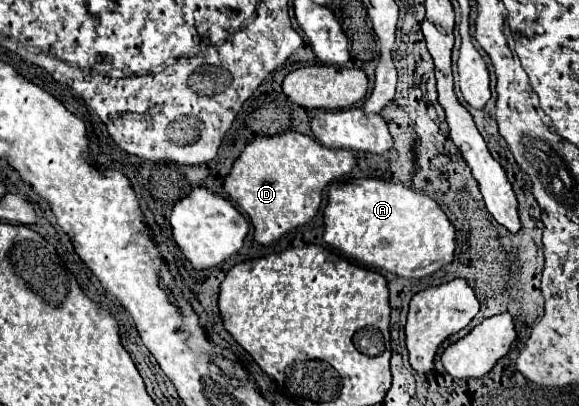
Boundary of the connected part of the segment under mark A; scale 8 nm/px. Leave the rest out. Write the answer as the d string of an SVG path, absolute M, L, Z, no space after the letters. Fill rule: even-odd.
M383 179L335 181L329 187L323 221L325 243L371 269L419 279L433 275L453 261L455 227L431 197L403 183Z

